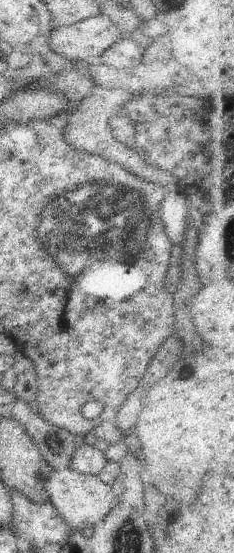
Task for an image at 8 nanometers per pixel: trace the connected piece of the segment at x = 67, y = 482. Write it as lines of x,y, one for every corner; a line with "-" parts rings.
74,468
54,470
45,483
48,501
54,505
62,519
66,520
74,530
82,532
86,527
94,528
111,513
115,506
115,495
111,485
105,484
98,476
83,474

